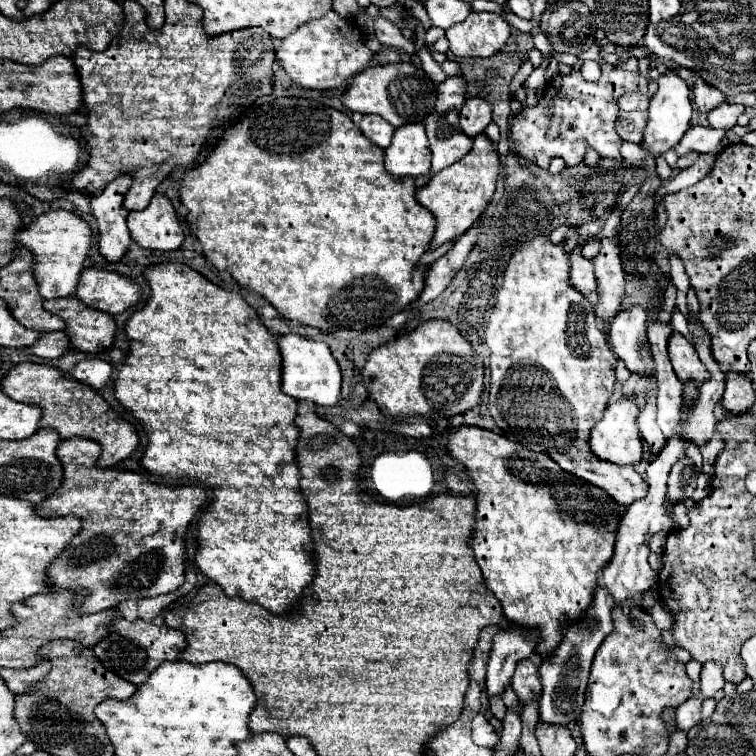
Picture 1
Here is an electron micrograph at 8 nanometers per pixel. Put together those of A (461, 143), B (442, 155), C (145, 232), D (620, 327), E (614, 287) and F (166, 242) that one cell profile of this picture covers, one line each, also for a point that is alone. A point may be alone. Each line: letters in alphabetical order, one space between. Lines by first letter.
A B
C F
D
E

